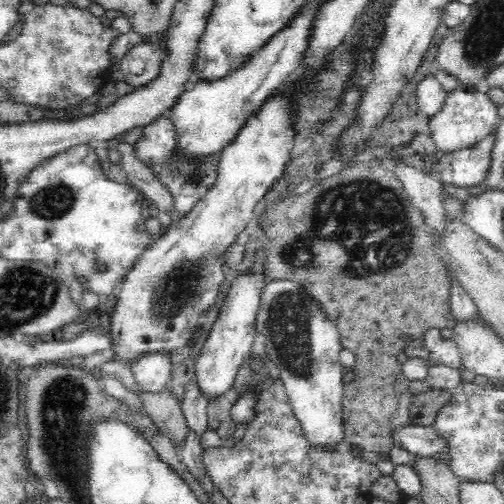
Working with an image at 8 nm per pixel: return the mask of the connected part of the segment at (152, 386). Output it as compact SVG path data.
M154 353L146 355L131 366L131 371L143 392L159 395L169 390L172 362L170 354Z

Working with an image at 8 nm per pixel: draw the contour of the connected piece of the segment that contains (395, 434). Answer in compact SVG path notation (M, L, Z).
M404 425L394 428L390 432L393 447L402 448L412 456L426 456L442 458L446 461L447 454L443 454L445 444L434 435L432 427Z

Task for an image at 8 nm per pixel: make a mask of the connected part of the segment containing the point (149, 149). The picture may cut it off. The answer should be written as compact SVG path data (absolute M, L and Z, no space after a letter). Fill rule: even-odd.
M167 116L158 117L152 124L145 126L144 136L135 143L135 149L140 158L146 160L153 172L156 165L162 165L164 154L170 152L174 144L174 129Z

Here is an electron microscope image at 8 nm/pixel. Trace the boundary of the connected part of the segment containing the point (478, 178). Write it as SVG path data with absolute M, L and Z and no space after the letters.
M500 121L492 126L492 132L484 140L466 150L456 151L449 155L442 155L440 174L442 183L454 184L458 188L474 188L484 186L490 170L492 170L492 153L497 139L497 128Z

